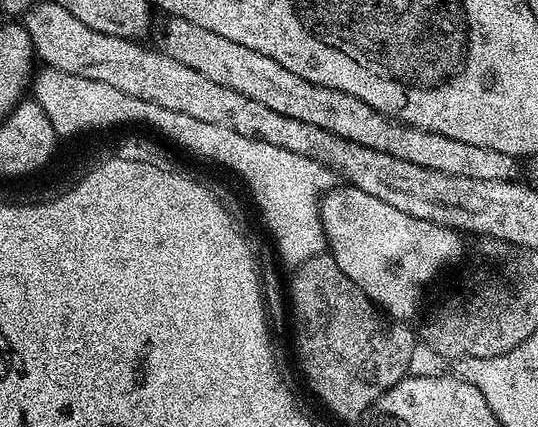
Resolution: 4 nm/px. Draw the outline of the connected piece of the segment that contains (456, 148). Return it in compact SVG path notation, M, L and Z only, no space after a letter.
M175 17L165 20L160 27L158 43L159 50L165 55L174 57L174 61L182 61L182 65L190 65L190 69L210 77L210 81L218 85L226 85L226 89L234 89L234 93L243 93L261 105L267 105L269 109L274 109L274 113L282 113L282 117L294 117L294 121L318 125L318 129L326 129L358 145L390 153L390 157L402 157L402 161L414 161L414 165L422 165L438 173L450 173L450 177L510 183L519 176L516 175L519 171L521 174L522 163L515 155L498 153L498 149L482 149L482 145L466 145L464 141L454 141L452 137L442 137L440 133L399 123L353 95L314 85L298 77L298 73L290 73L290 69L278 61L254 49L246 49L246 45L238 45L238 41L230 41L230 37L218 37L218 33L210 33L210 29L194 25L194 21Z

